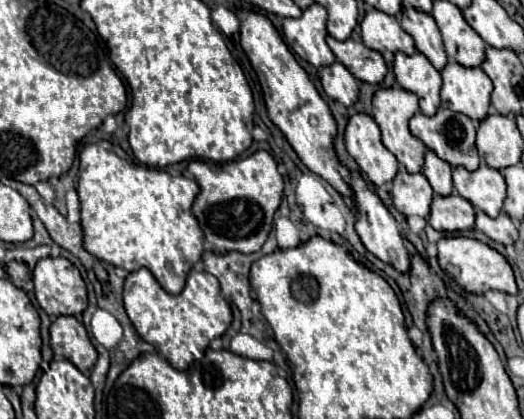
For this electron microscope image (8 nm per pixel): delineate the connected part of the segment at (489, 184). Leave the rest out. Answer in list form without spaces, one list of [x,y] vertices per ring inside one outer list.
[[[484,162],[476,172],[468,172],[464,168],[454,168],[454,190],[458,196],[468,200],[474,208],[484,212],[486,216],[496,218],[502,212],[502,202],[506,196],[504,176],[488,168]]]

